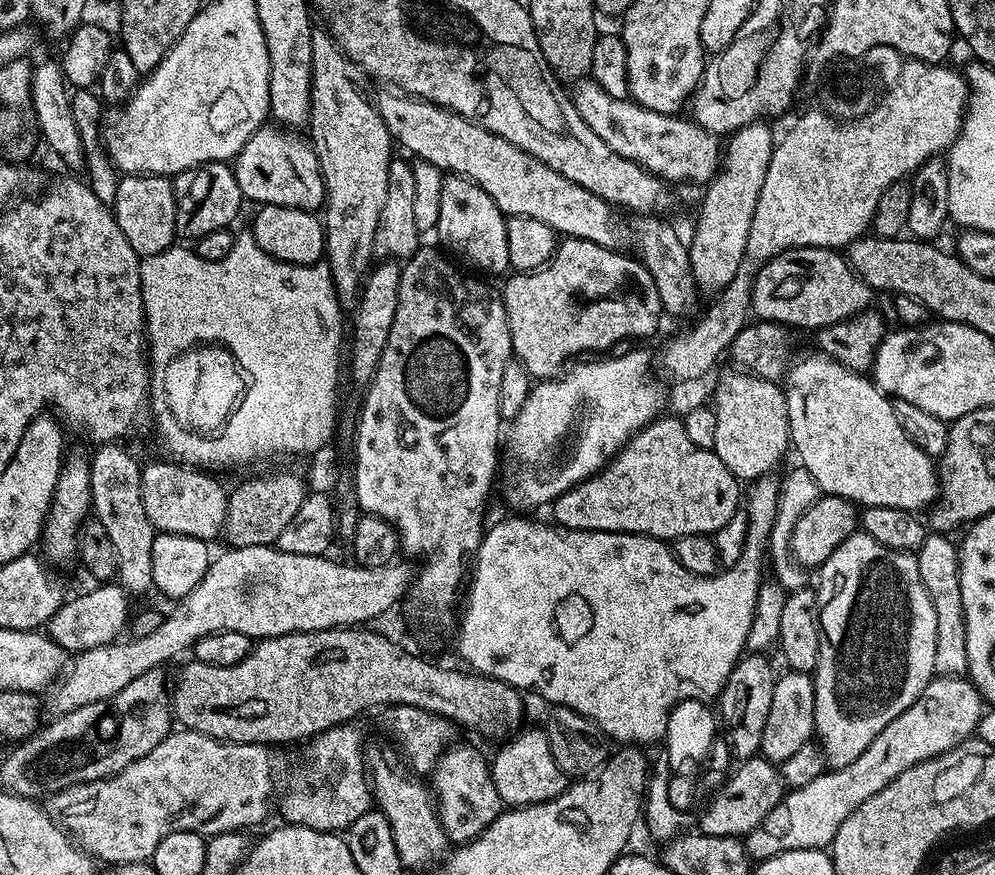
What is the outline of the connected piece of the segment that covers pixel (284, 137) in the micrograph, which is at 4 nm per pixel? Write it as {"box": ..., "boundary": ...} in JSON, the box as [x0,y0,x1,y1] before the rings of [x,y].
{"box":[234,126,326,213],"boundary":[[[261,126],[244,143],[234,157],[236,181],[245,201],[257,200],[257,205],[273,204],[315,213],[326,204],[325,175],[320,171],[320,154],[307,139],[283,132],[280,128]]]}

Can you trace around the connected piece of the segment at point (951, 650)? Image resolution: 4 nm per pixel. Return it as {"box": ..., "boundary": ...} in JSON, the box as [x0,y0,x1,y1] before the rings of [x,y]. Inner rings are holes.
{"box":[915,534,968,678],"boundary":[[[944,534],[925,535],[920,551],[915,553],[918,574],[922,574],[922,586],[934,604],[937,618],[936,645],[934,646],[933,673],[940,678],[960,678],[968,671],[964,634],[964,615],[961,610],[960,566],[958,548]]]}

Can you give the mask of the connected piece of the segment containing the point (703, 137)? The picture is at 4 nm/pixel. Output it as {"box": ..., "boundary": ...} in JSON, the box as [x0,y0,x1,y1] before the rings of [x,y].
{"box":[576,82,722,186],"boundary":[[[586,82],[580,87],[576,96],[578,112],[613,155],[632,160],[666,180],[688,180],[684,182],[692,186],[707,185],[717,175],[722,160],[722,142],[717,133],[705,130],[691,119],[650,111],[629,99],[612,98],[594,83]]]}

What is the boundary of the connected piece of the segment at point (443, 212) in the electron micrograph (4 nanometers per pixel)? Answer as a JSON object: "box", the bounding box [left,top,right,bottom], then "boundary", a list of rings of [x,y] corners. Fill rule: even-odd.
{"box":[435,174,509,272],"boundary":[[[448,174],[443,177],[440,186],[440,209],[435,235],[440,235],[439,243],[449,253],[457,252],[465,256],[476,268],[484,272],[509,271],[508,247],[506,246],[506,226],[508,220],[492,196],[486,194],[479,184],[468,179],[464,174]]]}

